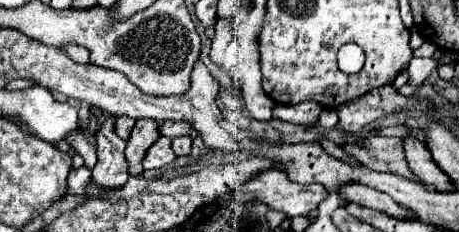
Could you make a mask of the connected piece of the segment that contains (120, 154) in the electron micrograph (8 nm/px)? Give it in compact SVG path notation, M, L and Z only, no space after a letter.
M106 116L102 128L96 132L98 164L92 170L92 180L102 188L118 188L128 180L126 168L126 142L114 134L116 116Z

